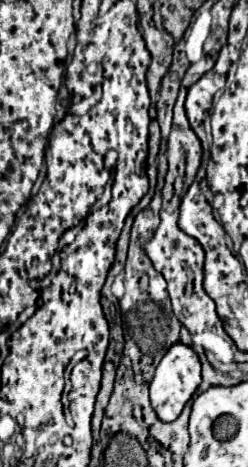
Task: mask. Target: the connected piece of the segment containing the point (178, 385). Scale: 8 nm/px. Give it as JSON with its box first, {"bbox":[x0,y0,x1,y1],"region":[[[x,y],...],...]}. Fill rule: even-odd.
{"bbox":[150,343,202,423],"region":[[[182,343],[172,345],[172,349],[168,349],[168,353],[158,363],[154,379],[150,383],[150,401],[152,401],[152,407],[158,415],[158,419],[164,421],[164,423],[174,421],[182,413],[184,405],[196,393],[200,381],[202,381],[202,377],[200,377],[200,359],[194,353],[194,349],[188,347],[188,345],[182,345]]]}

